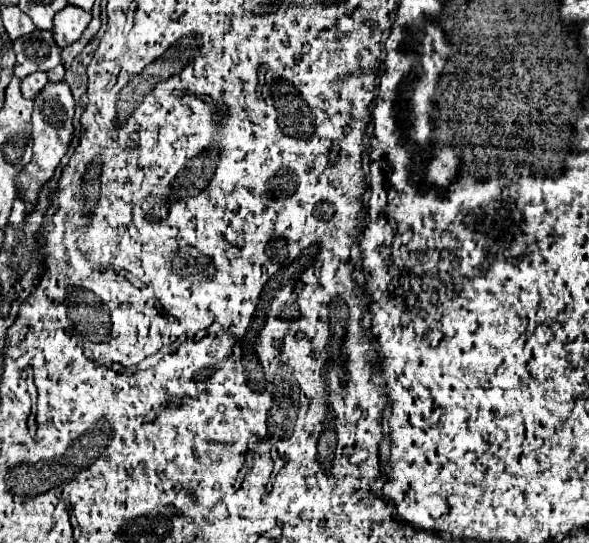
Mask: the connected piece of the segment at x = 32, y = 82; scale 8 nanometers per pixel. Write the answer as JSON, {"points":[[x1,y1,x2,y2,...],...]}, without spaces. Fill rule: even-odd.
{"points":[[35,71,31,75,27,75,23,81,21,81,21,91,23,91,23,97,25,99,33,99,35,93,39,93,39,89,43,89,43,85,47,83,47,75,43,71]]}

